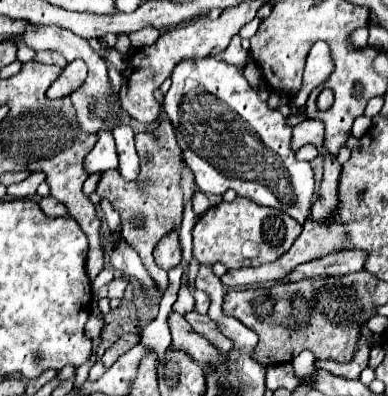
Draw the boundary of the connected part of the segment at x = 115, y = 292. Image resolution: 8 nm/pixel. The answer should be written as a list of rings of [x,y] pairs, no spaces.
[[[116,278],[109,284],[108,289],[108,298],[114,299],[122,299],[126,286],[128,284],[128,280],[124,278]]]

